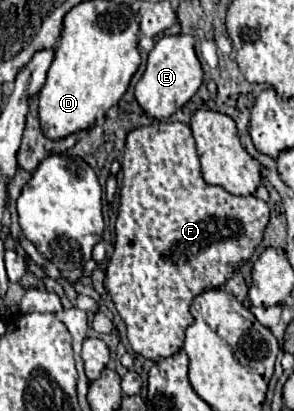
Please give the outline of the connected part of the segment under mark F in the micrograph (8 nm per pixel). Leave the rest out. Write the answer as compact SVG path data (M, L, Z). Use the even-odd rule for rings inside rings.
M152 122L150 126L142 126L134 132L130 132L126 138L122 172L124 172L124 182L122 182L122 190L120 190L120 210L118 210L118 220L116 220L116 242L114 242L114 252L112 252L110 262L108 262L108 270L106 270L106 288L108 288L108 294L114 302L114 306L116 306L116 312L126 322L126 336L128 336L128 342L134 348L134 352L138 352L150 360L160 360L160 358L172 356L174 352L178 352L182 348L184 332L192 324L192 314L190 314L192 298L204 290L220 288L234 274L238 264L246 262L252 256L254 248L262 240L262 232L268 224L270 208L264 200L260 200L252 194L250 196L234 196L220 186L206 184L202 178L202 172L200 172L200 162L198 162L198 154L196 154L190 126L180 124L180 122Z

